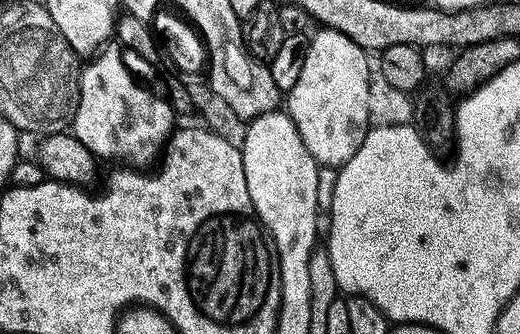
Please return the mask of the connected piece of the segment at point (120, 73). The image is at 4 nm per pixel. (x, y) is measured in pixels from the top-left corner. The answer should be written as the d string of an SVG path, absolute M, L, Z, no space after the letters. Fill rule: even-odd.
M109 42L104 45L92 57L93 60L90 62L89 65L82 67L79 72L79 87L77 90L77 109L75 110L75 114L73 115L72 121L71 121L71 132L72 135L77 137L77 140L79 142L83 142L83 146L87 146L87 150L91 150L94 154L94 156L100 158L102 161L109 160L111 158L117 160L115 162L137 162L133 160L137 160L140 158L140 156L149 156L152 154L153 151L160 149L162 145L168 141L169 137L173 135L175 131L175 123L173 124L173 121L175 121L175 115L173 113L171 105L167 103L167 101L163 100L160 95L154 94L152 96L151 93L148 92L147 89L144 88L141 84L136 84L135 81L133 81L133 76L131 73L129 73L129 68L127 65L125 65L125 60L123 57L121 57L121 54L123 55L122 49L118 47L116 43Z

